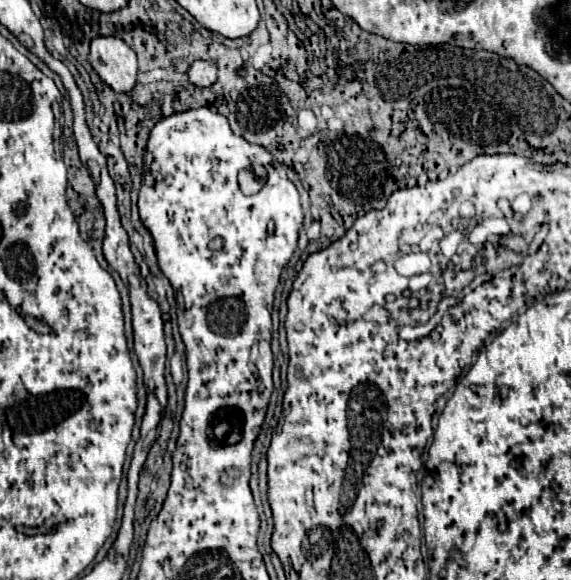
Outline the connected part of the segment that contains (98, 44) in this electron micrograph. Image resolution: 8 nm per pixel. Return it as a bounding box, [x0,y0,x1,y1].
[90,38,138,94]

